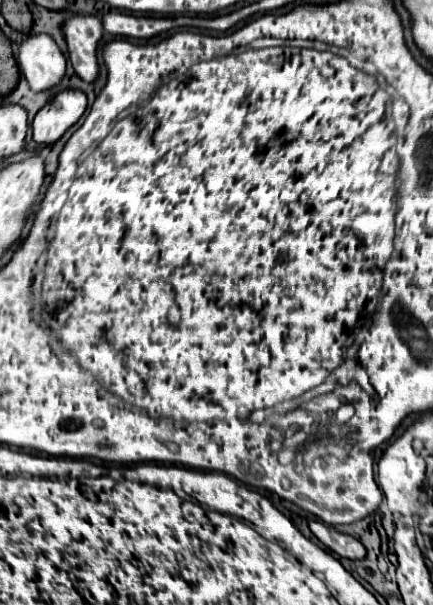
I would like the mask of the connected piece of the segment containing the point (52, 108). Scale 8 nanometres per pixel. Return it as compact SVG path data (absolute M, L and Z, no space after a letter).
M70 89L58 93L46 107L42 107L32 123L34 141L38 145L54 145L86 111L86 95Z

